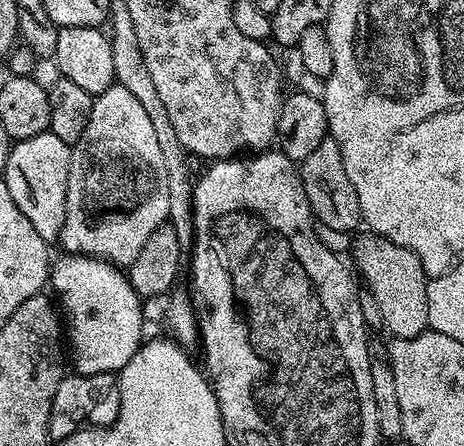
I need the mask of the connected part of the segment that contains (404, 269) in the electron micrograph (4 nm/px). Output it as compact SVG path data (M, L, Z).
M365 230L363 234L357 234L352 239L350 259L354 264L355 274L362 283L364 278L364 283L376 302L376 311L380 314L381 321L393 331L391 334L397 339L418 337L418 333L429 330L426 301L429 276L422 269L422 261L418 261L418 257L414 257L410 249L402 249L402 245L394 245L394 241L386 237L369 230Z

